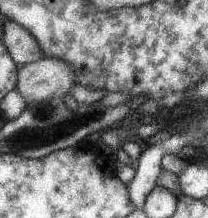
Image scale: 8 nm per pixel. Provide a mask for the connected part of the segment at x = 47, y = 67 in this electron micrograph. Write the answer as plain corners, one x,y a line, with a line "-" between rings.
42,57
22,65
18,73
17,91
28,105
49,98
64,98
76,85
76,71
62,59

